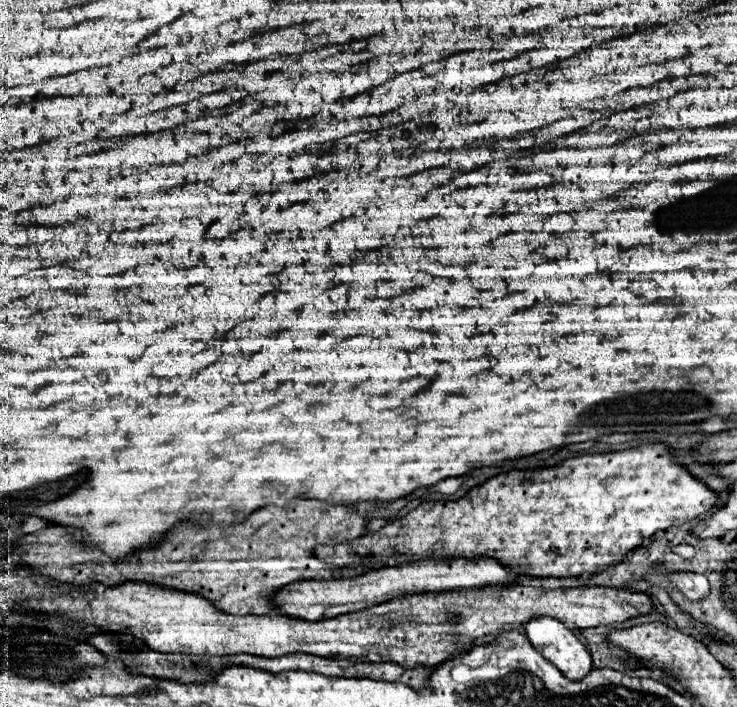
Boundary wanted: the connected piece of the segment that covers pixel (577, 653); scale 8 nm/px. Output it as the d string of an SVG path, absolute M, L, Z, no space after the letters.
M539 616L525 624L525 634L533 648L569 680L581 680L591 670L591 652L561 620Z

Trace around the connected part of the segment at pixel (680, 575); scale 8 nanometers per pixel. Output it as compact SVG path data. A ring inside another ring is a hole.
M671 572L669 582L691 602L703 600L709 596L709 582L703 574L695 574L695 572Z

